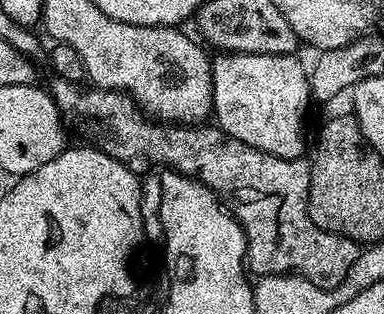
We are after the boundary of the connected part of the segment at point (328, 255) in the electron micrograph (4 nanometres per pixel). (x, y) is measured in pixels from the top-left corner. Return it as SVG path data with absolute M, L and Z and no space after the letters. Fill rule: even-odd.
M53 78L50 81L50 84L47 84L47 91L57 103L62 117L70 125L86 124L93 132L101 131L105 135L103 151L117 159L120 164L127 165L138 174L144 174L148 168L153 168L156 164L165 164L161 166L180 172L183 176L192 176L200 180L222 197L233 217L241 223L241 228L245 231L245 258L248 271L254 277L296 274L315 282L315 286L332 290L344 282L355 262L361 257L363 248L357 241L323 230L309 216L311 164L308 159L284 160L263 150L255 150L255 146L247 146L247 142L231 138L231 134L209 122L196 125L154 120L142 112L136 100L127 92L106 90L96 86L85 88L86 86L73 84L70 80Z

